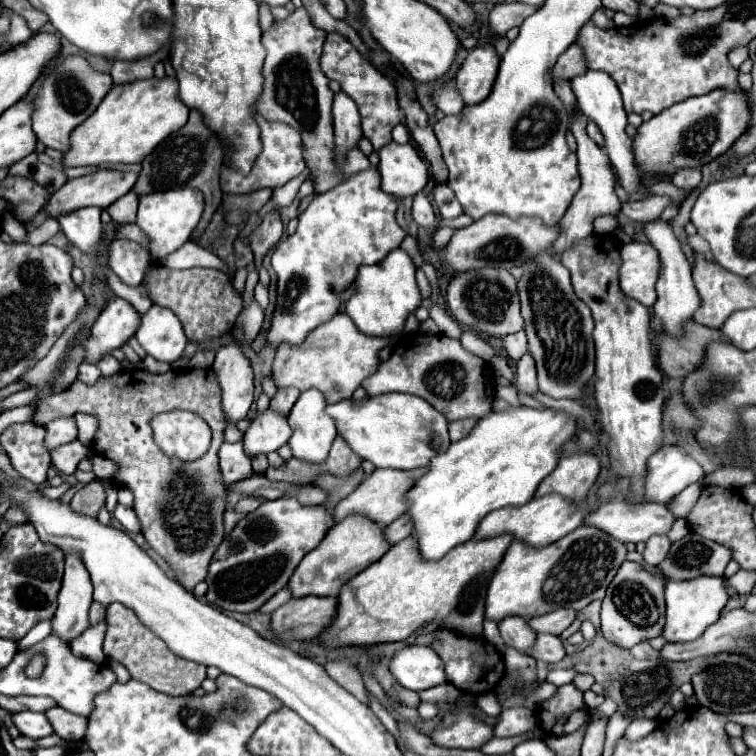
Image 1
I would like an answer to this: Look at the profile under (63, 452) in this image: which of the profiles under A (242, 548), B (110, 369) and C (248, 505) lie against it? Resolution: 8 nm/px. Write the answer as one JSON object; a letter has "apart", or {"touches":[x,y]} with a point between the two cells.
{"A":"apart","B":"apart","C":"apart"}

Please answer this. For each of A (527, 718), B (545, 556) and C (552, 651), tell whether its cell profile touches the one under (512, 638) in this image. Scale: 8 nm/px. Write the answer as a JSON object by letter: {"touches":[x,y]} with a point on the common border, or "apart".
{"A":"apart","B":{"touches":[513,616]},"C":{"touches":[534,643]}}

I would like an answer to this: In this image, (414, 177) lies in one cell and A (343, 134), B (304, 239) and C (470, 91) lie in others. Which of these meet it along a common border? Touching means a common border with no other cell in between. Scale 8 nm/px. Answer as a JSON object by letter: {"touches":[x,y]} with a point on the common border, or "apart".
{"A":"apart","B":{"touches":[382,189]},"C":"apart"}

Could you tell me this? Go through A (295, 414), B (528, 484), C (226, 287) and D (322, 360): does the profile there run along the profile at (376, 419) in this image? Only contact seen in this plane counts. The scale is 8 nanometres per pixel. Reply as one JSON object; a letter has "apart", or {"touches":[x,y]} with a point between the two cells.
{"A":{"touches":[333,419]},"B":{"touches":[436,454]},"C":"apart","D":{"touches":[338,401]}}

